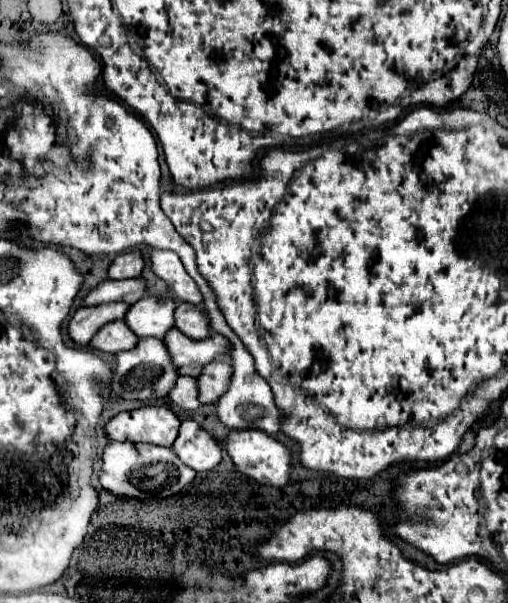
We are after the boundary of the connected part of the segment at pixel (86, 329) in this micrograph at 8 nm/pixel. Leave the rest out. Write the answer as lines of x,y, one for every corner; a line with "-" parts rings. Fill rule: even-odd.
124,302
100,304
92,308
78,308
68,322
68,336
72,338
72,342
84,348
104,324
122,318
126,314
126,308
128,304

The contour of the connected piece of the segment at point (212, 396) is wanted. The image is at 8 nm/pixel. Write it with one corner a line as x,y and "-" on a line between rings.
210,362
198,374
198,400
200,404
214,404
228,386
232,366
226,362

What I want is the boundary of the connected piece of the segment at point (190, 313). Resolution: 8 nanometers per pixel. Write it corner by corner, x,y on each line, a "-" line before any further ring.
180,302
174,310
174,328
178,328
182,334
190,336
192,340
208,338
208,318
206,314
186,302

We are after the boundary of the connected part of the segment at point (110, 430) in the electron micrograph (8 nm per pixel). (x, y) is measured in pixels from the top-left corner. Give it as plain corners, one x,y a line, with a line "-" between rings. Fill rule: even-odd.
144,406
116,414
104,426
104,434
114,442
150,442
158,446
172,446
178,436
178,428
180,420
168,408

